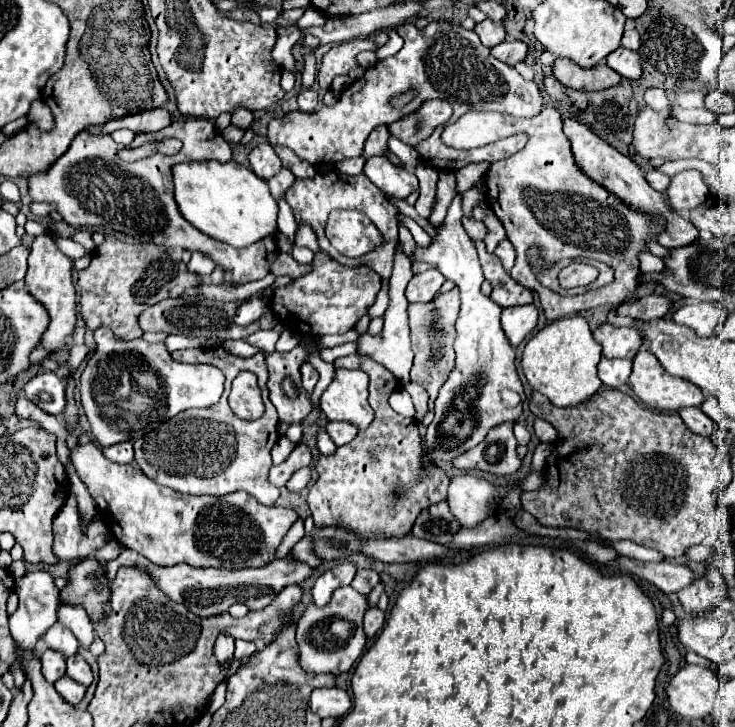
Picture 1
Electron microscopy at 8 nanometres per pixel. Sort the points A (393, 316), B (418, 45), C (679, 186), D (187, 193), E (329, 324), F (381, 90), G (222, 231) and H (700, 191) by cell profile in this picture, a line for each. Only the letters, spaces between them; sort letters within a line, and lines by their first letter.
A
B F
C H
D G
E

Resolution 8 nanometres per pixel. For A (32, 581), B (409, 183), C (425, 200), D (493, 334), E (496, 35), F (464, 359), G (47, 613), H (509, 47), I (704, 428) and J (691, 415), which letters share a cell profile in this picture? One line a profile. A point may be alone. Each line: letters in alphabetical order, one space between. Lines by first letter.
A G
B
C
D F
E
H
I J

